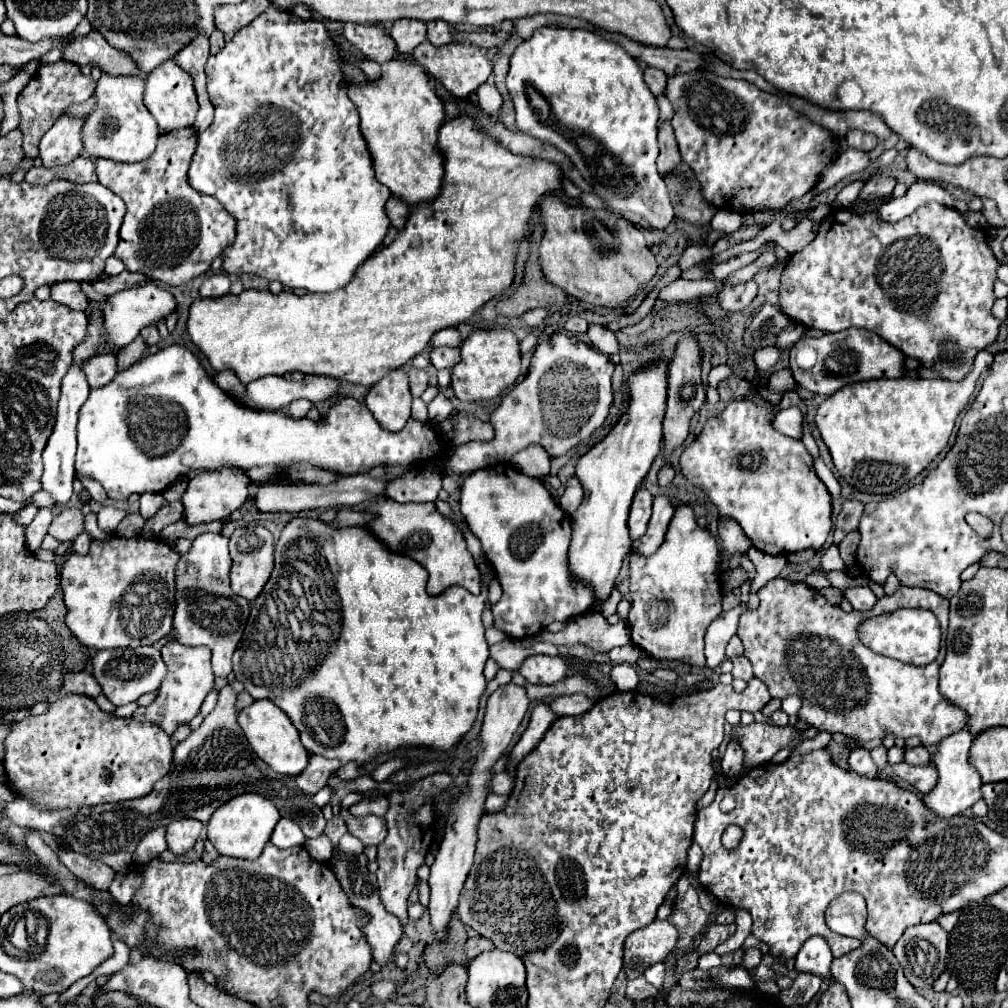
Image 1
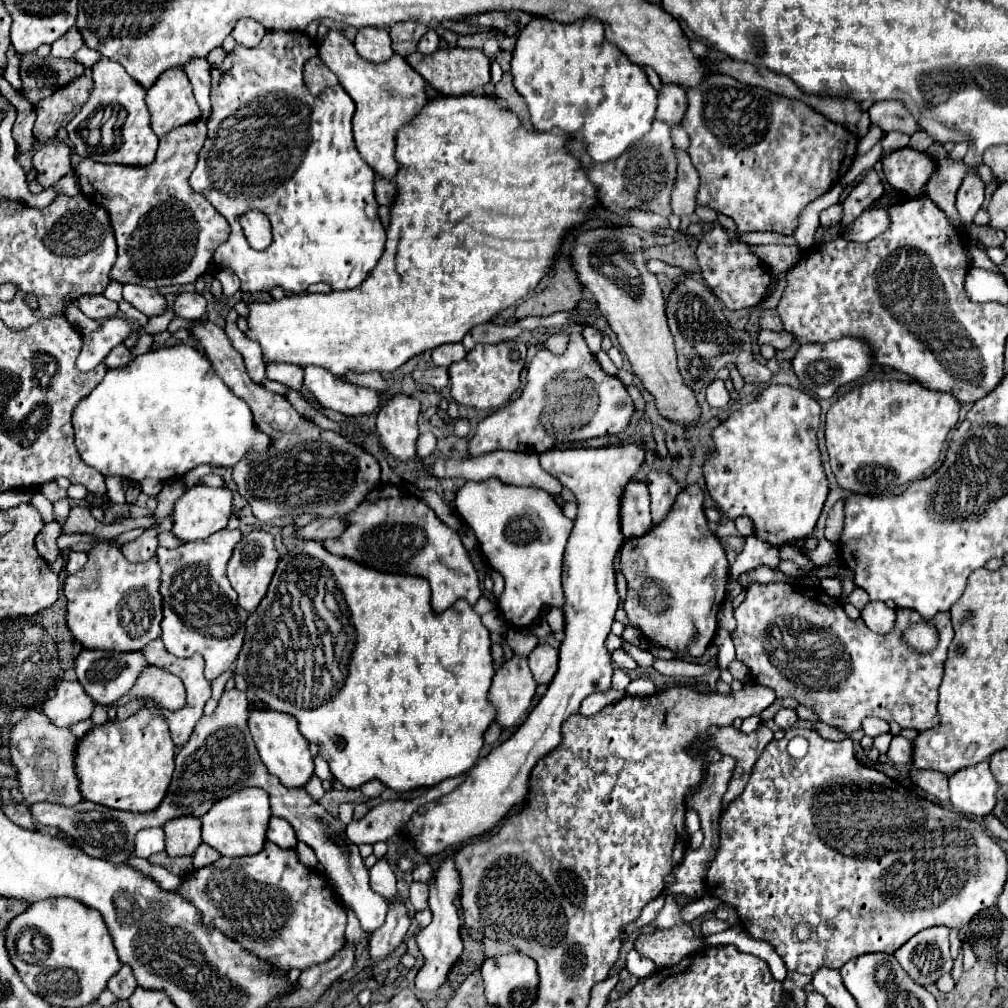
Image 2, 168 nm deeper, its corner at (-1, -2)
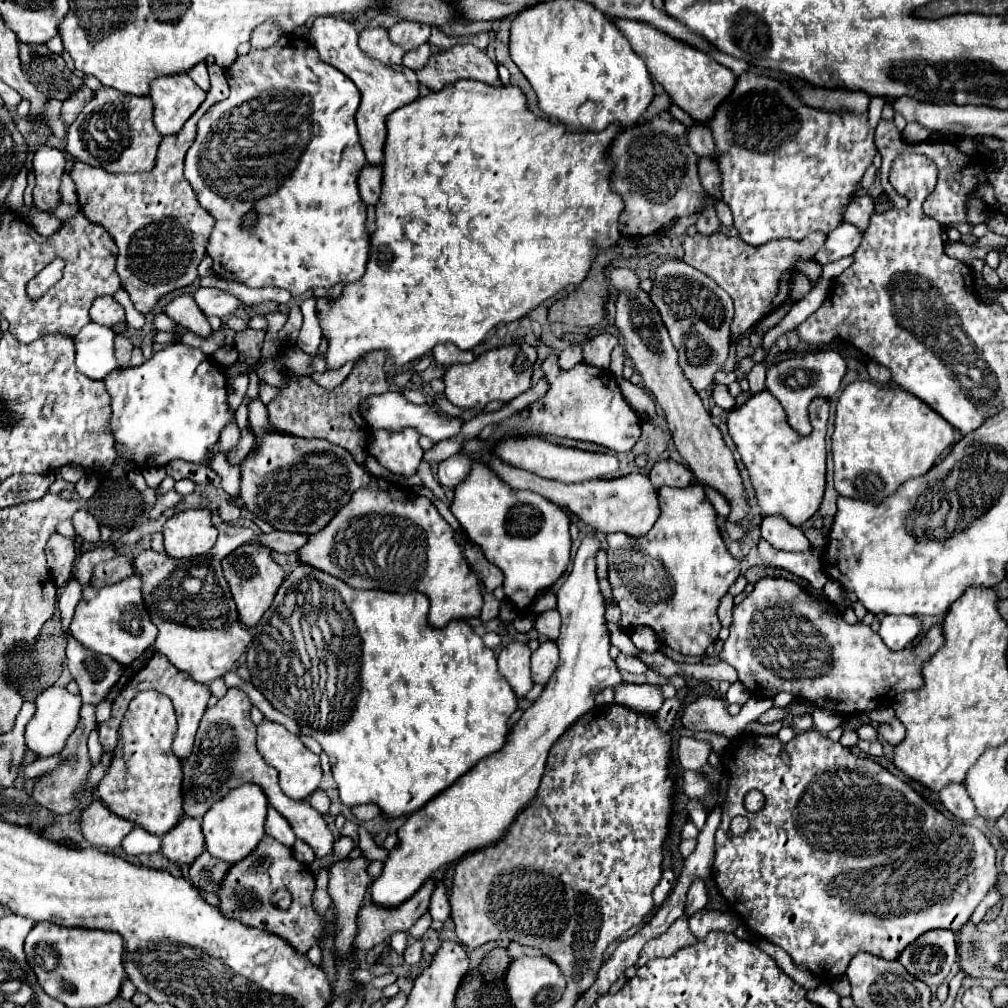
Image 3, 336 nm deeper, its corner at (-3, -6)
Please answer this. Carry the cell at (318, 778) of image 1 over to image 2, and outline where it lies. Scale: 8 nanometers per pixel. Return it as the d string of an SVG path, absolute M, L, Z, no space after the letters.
M312 776L312 780L304 786L306 788L306 792L308 792L308 796L312 798L312 800L320 800L322 796L324 796L324 788L322 788L322 780L318 778L318 776Z

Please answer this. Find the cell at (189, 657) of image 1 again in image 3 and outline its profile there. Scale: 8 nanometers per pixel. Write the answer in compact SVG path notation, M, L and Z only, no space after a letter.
M154 652L154 656L150 658L150 662L128 682L128 686L124 688L124 692L116 698L116 702L112 704L112 718L108 722L104 722L104 724L98 726L98 734L100 734L102 746L106 750L114 750L114 746L118 742L118 728L120 728L120 722L124 718L124 712L126 712L130 700L134 698L134 692L140 692L140 690L156 690L156 692L166 694L172 700L176 716L178 716L178 730L176 730L176 736L174 736L174 742L172 742L172 752L180 760L188 758L190 750L192 750L192 744L194 744L196 730L198 730L198 722L200 722L202 714L206 712L206 704L208 704L208 698L212 694L210 694L210 690L208 690L206 684L196 682L188 672L182 672L176 666L172 666L168 662L168 658L164 658L164 654L160 654L160 652Z

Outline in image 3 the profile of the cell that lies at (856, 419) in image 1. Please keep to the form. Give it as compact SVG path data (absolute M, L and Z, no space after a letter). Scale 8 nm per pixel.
M866 380L846 386L836 406L832 456L834 488L840 496L880 502L904 482L926 474L954 442L954 428L926 402L900 388L880 388Z

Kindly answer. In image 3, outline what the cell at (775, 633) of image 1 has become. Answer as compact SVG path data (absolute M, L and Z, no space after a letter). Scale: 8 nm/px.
M762 578L754 584L754 590L734 606L734 620L730 624L730 636L724 642L720 660L734 666L740 682L752 696L772 698L778 692L790 692L804 700L830 702L832 710L840 716L872 710L882 704L880 698L896 698L908 690L920 690L924 684L922 666L944 646L942 626L932 626L916 644L904 650L888 650L878 634L862 624L848 624L836 606L828 600L814 598L804 592L796 582L786 578Z

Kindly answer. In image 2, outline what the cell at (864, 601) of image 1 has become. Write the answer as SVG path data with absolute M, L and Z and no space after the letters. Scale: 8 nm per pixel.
M870 602L862 610L862 620L872 632L888 634L896 624L896 610L890 610L884 602Z

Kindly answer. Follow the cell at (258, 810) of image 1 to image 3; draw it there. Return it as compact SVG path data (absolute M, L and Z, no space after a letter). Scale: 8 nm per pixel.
M246 784L238 790L230 790L226 798L214 802L214 806L204 814L202 832L206 838L206 850L228 864L236 864L246 858L264 836L264 820L268 810L268 798L258 784Z

